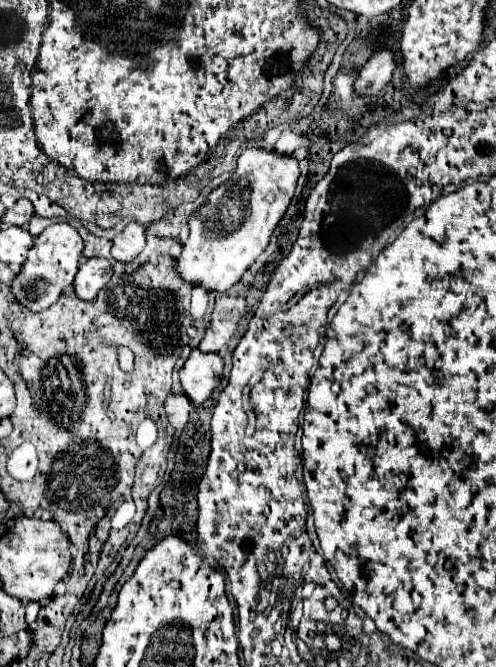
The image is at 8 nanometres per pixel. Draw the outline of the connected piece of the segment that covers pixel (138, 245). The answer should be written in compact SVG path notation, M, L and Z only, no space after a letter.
M130 222L124 232L114 236L112 258L118 262L132 262L146 246L146 228L142 224Z

